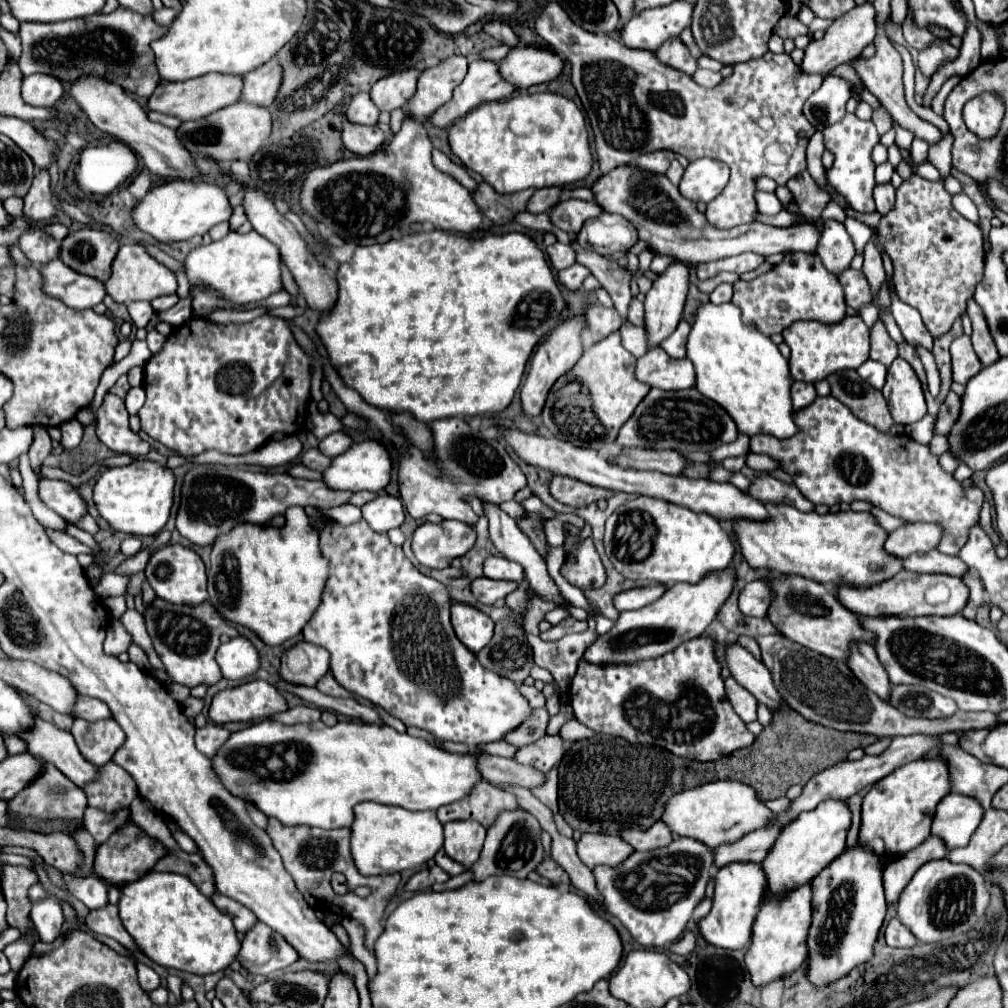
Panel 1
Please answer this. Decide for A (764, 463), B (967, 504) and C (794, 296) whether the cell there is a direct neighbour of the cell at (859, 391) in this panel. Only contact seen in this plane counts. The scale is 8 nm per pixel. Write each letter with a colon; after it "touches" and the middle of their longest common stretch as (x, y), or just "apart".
A: apart
B: touches (855, 415)
C: apart

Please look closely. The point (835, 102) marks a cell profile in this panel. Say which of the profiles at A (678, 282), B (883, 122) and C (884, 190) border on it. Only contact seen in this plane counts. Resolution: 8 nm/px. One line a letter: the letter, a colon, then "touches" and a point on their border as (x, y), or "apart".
A: apart
B: apart
C: apart

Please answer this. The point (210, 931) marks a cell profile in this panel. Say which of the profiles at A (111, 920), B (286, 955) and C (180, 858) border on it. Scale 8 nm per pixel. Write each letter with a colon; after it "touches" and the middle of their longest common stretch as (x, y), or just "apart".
A: touches (126, 929)
B: touches (239, 949)
C: touches (188, 877)

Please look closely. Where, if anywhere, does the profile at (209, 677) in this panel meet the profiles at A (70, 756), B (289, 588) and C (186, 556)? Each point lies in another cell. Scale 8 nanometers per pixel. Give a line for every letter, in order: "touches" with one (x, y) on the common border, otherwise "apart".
A: apart
B: touches (220, 613)
C: touches (180, 604)

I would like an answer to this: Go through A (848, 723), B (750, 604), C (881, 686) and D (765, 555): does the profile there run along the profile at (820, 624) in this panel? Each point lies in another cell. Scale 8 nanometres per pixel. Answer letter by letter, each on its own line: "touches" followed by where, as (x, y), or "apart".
A: touches (811, 649)
B: touches (772, 598)
C: touches (858, 645)
D: touches (804, 578)

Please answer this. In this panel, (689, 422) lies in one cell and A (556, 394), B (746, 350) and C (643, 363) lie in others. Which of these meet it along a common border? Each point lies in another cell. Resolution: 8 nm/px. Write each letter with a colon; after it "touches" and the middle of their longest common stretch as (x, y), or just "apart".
A: touches (631, 415)
B: touches (720, 405)
C: touches (672, 389)

